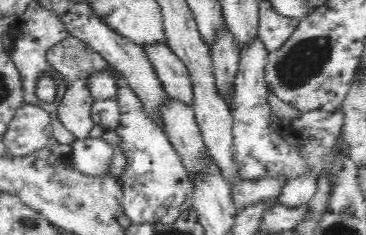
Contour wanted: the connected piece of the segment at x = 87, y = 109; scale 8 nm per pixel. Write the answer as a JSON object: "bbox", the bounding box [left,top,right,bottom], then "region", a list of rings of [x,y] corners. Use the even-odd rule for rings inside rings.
{"bbox":[57,80,95,138],"region":[[[82,80],[67,83],[66,89],[57,97],[57,116],[77,138],[88,137],[95,125],[91,118],[92,102],[92,94]]]}

